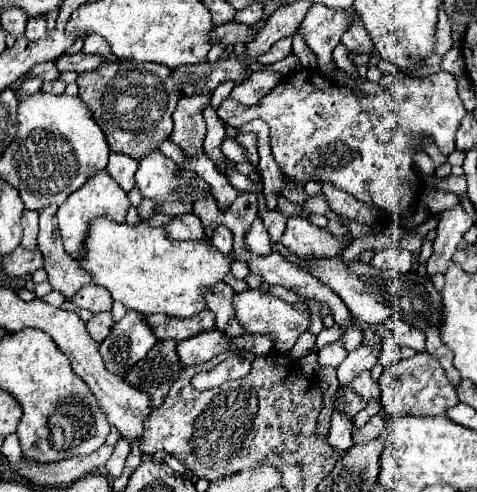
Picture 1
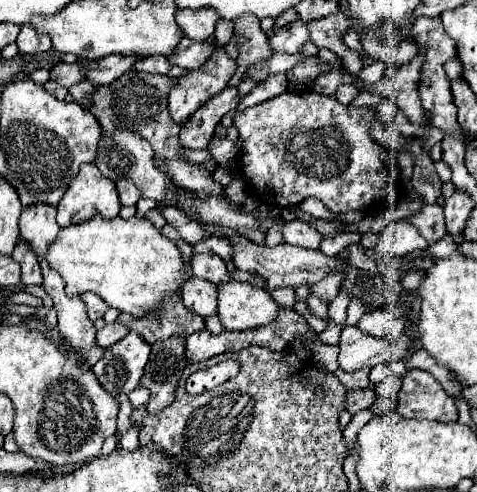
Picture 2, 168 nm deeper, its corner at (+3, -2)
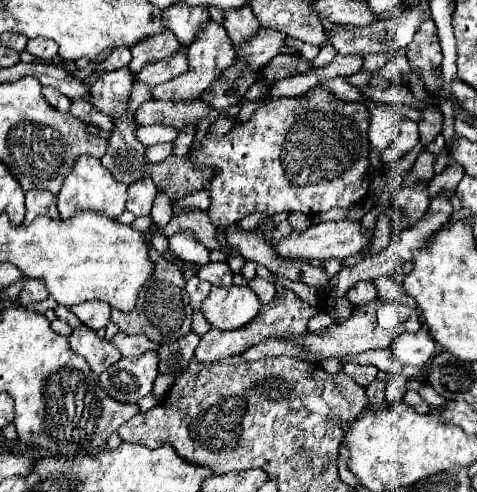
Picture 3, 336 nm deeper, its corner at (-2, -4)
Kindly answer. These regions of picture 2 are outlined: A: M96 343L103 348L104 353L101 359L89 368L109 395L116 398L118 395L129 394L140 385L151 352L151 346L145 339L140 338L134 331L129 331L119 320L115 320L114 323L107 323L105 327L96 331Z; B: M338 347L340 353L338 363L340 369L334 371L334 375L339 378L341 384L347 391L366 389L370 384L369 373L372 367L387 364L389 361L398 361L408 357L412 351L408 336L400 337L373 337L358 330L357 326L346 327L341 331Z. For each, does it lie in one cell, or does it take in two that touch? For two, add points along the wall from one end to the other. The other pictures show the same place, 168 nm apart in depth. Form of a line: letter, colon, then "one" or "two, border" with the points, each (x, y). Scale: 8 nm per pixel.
A: two, border (129, 333), (116, 342), (104, 350)
B: two, border (340, 369), (351, 372), (365, 367), (369, 370)

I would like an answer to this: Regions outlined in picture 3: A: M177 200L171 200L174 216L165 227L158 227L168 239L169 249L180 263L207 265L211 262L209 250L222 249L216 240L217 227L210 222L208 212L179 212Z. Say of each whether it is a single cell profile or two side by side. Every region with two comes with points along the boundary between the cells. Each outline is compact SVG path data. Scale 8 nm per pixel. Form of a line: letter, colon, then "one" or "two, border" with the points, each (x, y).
A: two, border (167, 238), (174, 232), (188, 230), (208, 250)

